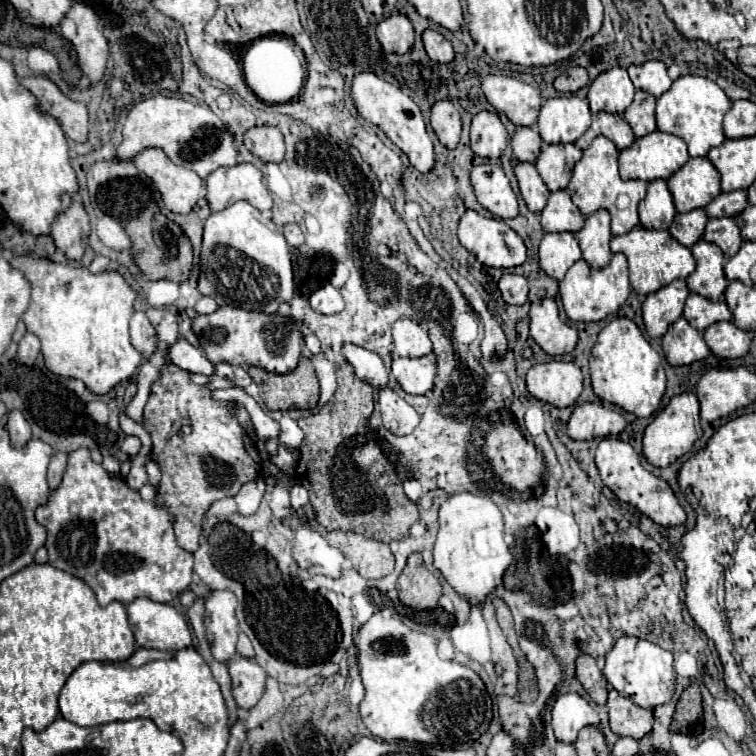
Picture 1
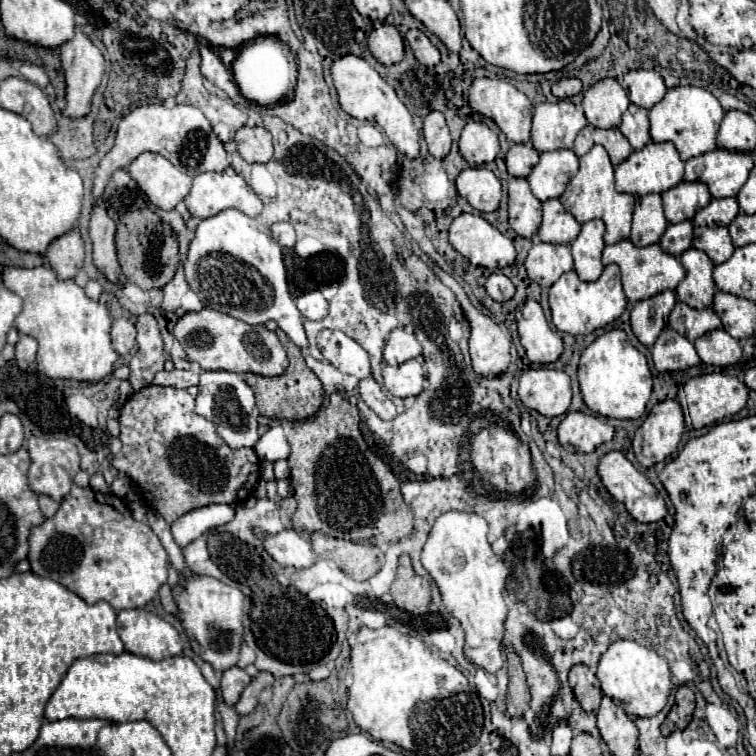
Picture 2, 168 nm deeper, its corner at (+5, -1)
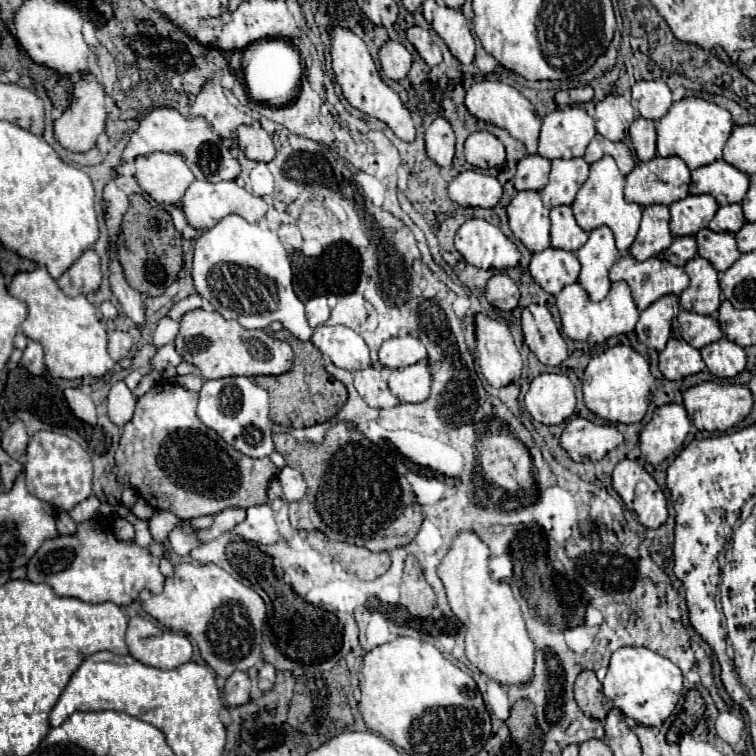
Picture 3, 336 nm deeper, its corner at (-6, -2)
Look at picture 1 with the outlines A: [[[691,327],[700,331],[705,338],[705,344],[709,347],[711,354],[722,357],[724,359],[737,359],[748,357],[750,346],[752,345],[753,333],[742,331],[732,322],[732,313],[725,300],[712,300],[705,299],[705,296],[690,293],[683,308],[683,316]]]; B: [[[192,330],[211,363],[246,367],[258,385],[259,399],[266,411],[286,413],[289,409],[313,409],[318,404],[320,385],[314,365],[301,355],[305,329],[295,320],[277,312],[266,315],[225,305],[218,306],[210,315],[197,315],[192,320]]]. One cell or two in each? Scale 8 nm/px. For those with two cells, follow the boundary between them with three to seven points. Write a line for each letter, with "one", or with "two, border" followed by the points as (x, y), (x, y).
A: two, border (731, 320), (713, 322), (701, 333)
B: two, border (301, 355), (298, 358), (296, 367), (289, 372), (270, 372), (254, 365), (246, 367)

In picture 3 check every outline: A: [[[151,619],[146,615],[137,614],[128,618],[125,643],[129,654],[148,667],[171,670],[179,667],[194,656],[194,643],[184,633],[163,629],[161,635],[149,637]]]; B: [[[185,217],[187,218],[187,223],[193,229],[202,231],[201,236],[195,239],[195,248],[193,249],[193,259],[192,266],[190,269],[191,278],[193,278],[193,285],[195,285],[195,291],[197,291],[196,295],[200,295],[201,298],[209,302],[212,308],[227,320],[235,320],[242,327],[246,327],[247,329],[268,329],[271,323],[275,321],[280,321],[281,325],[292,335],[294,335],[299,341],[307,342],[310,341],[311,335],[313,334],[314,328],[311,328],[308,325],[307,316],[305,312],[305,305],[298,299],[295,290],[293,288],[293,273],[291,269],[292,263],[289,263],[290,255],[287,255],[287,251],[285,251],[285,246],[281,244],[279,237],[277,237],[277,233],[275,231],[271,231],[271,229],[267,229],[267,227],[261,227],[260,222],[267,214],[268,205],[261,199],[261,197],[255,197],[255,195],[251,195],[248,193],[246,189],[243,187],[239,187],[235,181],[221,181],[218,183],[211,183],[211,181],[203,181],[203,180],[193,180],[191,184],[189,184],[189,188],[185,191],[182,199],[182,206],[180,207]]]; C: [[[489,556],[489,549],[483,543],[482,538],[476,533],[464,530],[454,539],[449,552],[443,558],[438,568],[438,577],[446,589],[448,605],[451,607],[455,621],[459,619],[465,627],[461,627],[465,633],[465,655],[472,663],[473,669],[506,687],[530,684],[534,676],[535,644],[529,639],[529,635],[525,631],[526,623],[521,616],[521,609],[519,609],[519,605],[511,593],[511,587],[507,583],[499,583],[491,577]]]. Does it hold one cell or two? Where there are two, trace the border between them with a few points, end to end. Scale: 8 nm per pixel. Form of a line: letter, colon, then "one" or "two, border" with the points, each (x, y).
A: one
B: two, border (259, 222), (248, 222), (239, 214), (232, 213), (223, 216), (211, 228), (202, 231)
C: one

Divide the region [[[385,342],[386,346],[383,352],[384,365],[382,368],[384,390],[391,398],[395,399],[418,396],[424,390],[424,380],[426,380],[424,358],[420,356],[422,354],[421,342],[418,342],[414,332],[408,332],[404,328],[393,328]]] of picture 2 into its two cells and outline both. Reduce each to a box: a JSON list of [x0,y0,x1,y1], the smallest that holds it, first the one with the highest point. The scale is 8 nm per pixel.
[[383,328,422,365],[383,356,424,398]]

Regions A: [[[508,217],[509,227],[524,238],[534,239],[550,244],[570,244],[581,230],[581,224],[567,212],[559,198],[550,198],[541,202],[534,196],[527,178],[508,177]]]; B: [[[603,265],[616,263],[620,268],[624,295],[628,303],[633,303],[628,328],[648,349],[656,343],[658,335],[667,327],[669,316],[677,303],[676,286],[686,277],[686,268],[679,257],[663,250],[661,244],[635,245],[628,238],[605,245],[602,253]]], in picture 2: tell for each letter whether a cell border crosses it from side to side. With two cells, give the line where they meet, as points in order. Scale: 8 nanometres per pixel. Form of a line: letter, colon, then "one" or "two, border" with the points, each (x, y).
A: two, border (542, 202), (542, 216), (536, 230), (536, 237)
B: two, border (674, 290), (663, 289), (633, 303)

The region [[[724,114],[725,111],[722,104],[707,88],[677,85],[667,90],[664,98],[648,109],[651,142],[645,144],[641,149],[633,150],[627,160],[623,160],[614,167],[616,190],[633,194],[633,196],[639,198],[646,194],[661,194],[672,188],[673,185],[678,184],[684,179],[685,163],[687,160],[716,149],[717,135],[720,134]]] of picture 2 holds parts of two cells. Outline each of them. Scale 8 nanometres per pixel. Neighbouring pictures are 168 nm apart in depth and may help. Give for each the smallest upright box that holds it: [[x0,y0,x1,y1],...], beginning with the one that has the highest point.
[[648,85,724,162],[614,142,685,198]]

